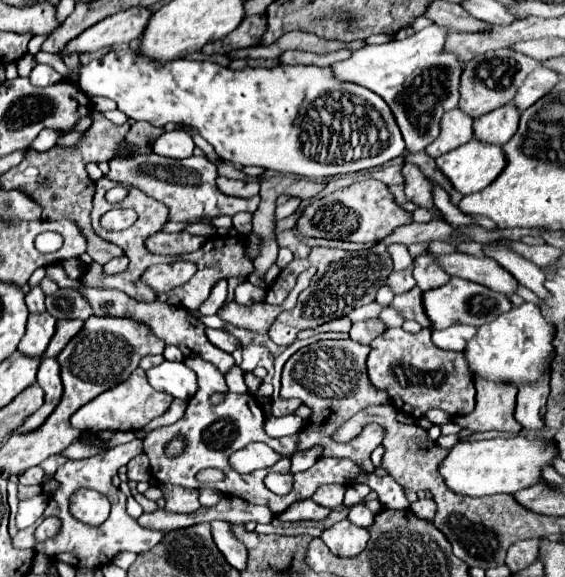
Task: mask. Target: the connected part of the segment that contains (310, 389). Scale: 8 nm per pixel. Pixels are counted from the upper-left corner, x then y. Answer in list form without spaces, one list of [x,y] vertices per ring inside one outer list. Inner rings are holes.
[[[335,339],[335,341],[319,341],[305,349],[301,349],[285,363],[281,375],[280,396],[284,399],[300,398],[307,407],[313,409],[313,415],[305,429],[299,435],[299,449],[309,449],[313,445],[325,447],[325,457],[347,457],[353,459],[365,471],[373,471],[375,465],[371,463],[371,451],[381,443],[381,437],[355,437],[349,443],[337,443],[331,435],[337,431],[345,419],[353,417],[357,411],[365,409],[367,405],[387,405],[387,395],[377,391],[365,369],[365,359],[369,355],[369,347],[355,343],[351,339]]]

